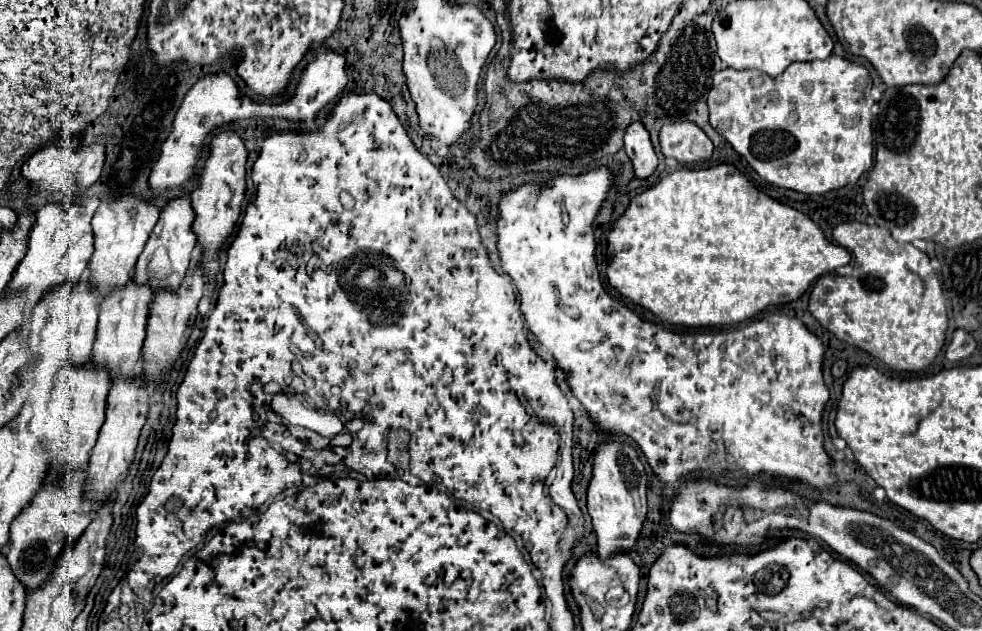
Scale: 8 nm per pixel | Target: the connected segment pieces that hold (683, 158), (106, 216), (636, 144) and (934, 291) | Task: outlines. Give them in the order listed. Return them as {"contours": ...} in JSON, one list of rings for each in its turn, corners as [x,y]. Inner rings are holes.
{"contours":[[[[676,122],[660,128],[660,150],[676,162],[698,162],[712,156],[710,138],[692,122]]],[[[124,194],[120,198],[114,198],[108,204],[100,204],[96,210],[96,216],[92,218],[94,228],[94,254],[88,264],[88,280],[92,286],[100,288],[102,296],[108,296],[108,292],[116,286],[124,286],[130,280],[130,274],[134,270],[134,264],[160,216],[160,210],[156,204],[144,202],[138,196],[132,198],[132,194]]],[[[634,122],[626,128],[624,152],[628,154],[628,158],[634,166],[636,178],[648,178],[658,166],[658,158],[656,158],[654,146],[650,142],[650,134],[640,122]]],[[[844,222],[832,230],[832,238],[850,250],[854,270],[846,276],[822,276],[816,280],[810,292],[810,314],[830,330],[838,340],[866,350],[874,358],[880,358],[896,370],[922,370],[932,364],[942,350],[948,328],[948,314],[944,294],[936,272],[930,266],[930,258],[912,244],[896,242],[886,228],[868,226],[864,222]]]]}

